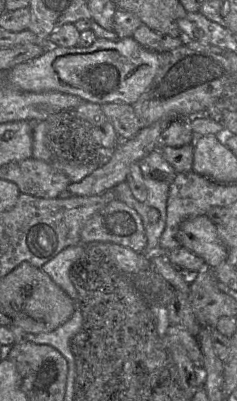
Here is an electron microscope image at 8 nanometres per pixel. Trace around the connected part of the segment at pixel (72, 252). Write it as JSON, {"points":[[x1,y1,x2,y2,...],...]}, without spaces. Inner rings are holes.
{"points":[[82,243,68,246,41,267,75,303,78,293,70,279,70,269,82,255,83,249]]}

